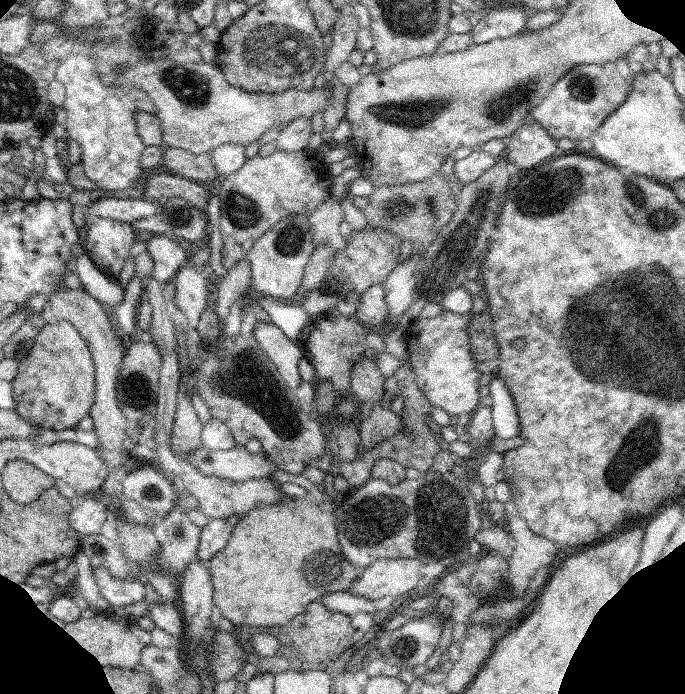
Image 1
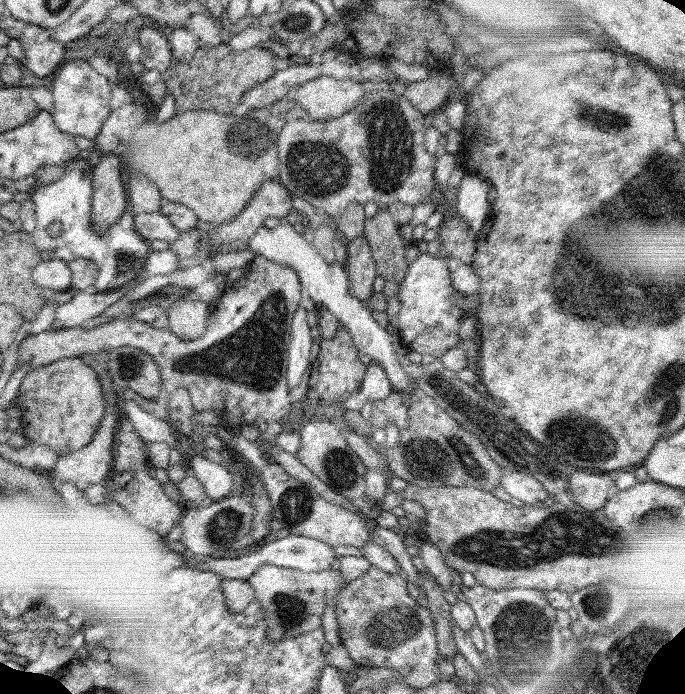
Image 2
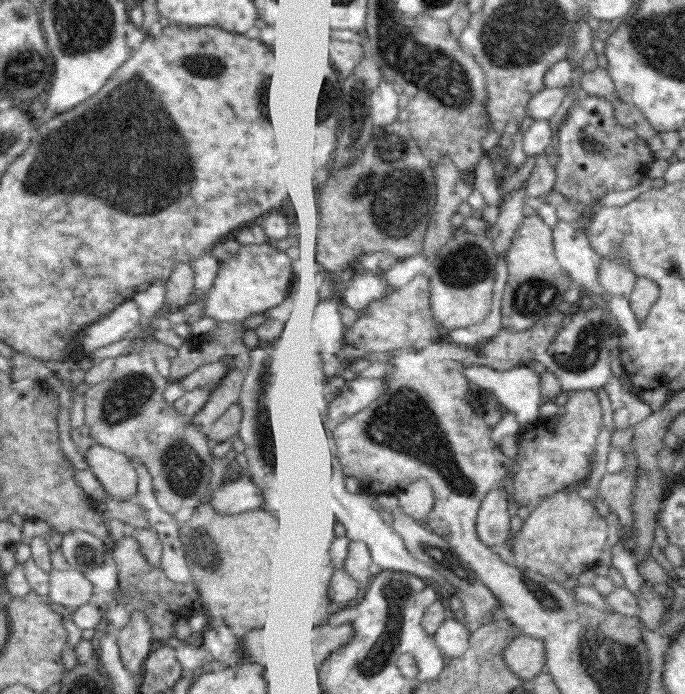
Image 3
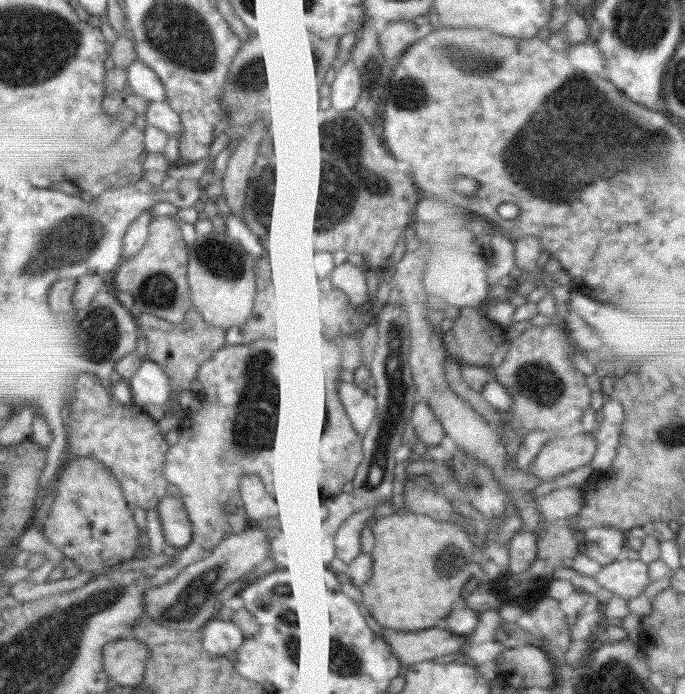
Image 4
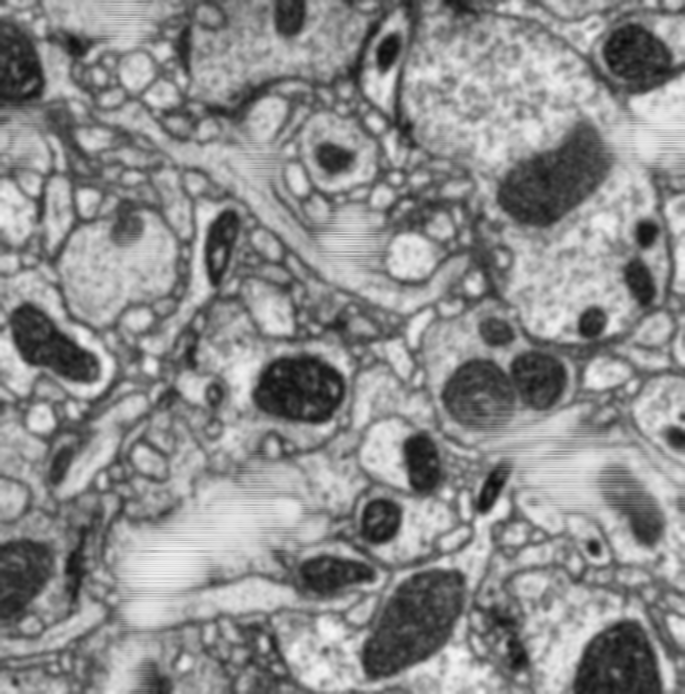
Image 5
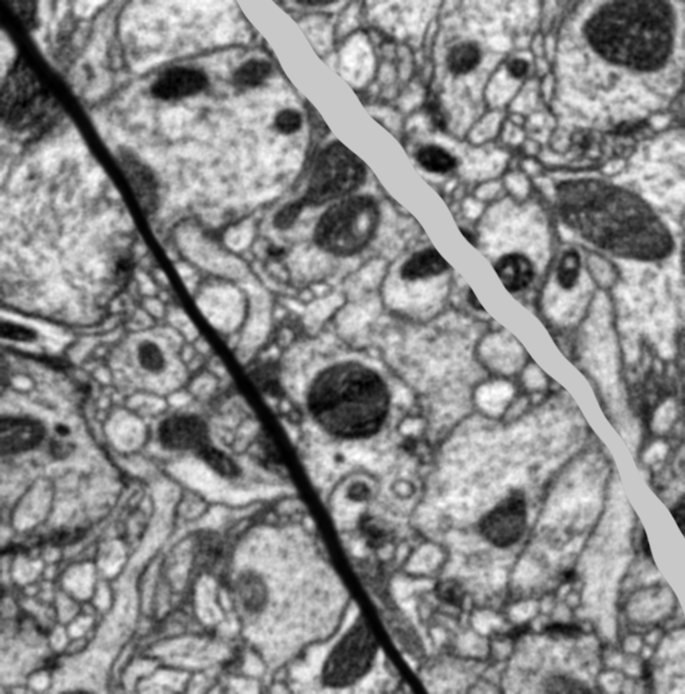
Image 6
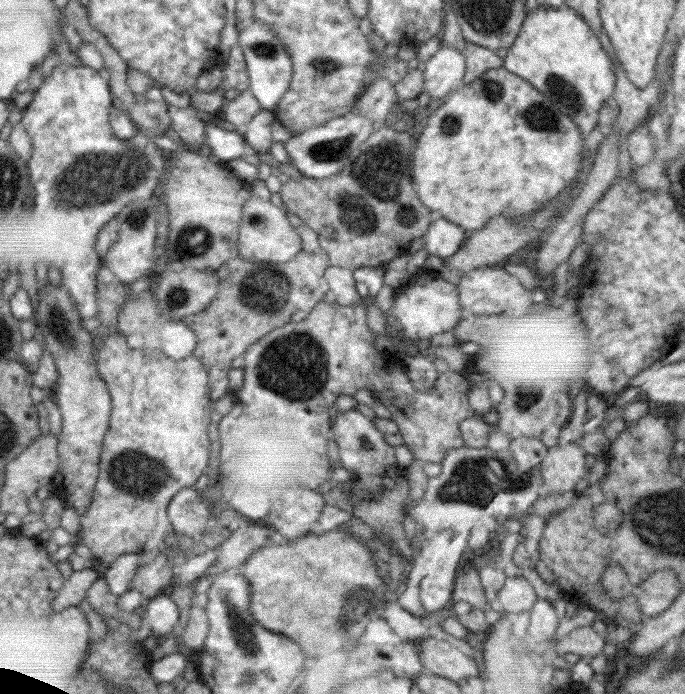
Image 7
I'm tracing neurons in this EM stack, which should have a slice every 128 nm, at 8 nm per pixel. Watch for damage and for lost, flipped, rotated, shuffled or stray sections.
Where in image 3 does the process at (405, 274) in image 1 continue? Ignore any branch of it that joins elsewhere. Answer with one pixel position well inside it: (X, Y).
(261, 396)

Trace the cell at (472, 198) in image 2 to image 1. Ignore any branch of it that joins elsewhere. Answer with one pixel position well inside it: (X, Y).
(507, 427)

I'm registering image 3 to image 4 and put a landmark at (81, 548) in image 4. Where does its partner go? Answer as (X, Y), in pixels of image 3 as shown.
(572, 555)

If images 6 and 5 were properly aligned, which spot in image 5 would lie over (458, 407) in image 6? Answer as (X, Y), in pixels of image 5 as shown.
(286, 478)

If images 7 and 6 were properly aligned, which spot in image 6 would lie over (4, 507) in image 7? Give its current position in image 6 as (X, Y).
(602, 609)

